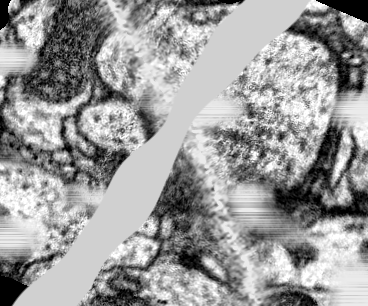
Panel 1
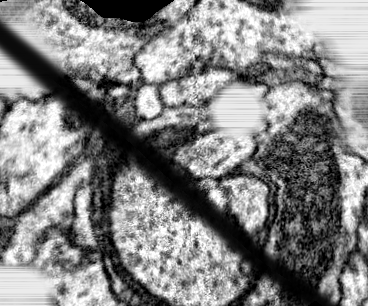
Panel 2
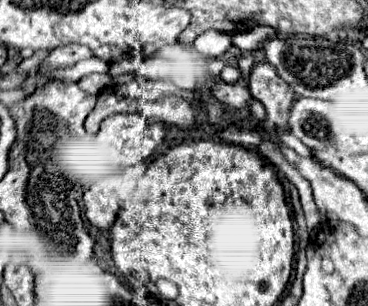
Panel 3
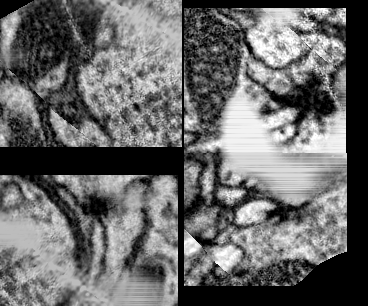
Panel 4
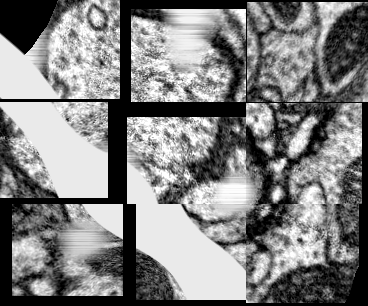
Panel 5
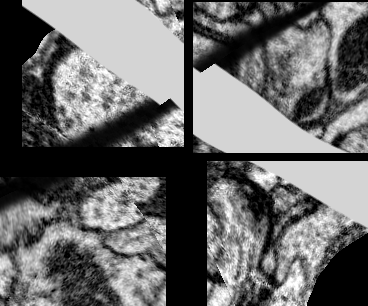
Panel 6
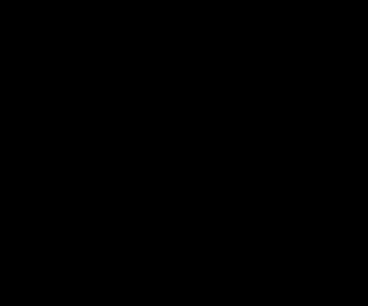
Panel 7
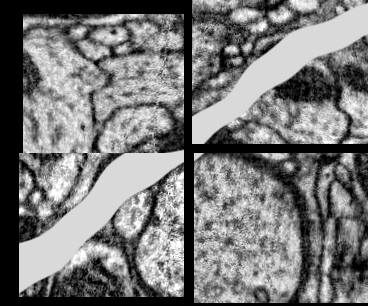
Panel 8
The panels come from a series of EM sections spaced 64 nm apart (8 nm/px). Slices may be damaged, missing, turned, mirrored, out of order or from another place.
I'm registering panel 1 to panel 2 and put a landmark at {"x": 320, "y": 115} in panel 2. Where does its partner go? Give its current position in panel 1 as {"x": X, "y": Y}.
{"x": 14, "y": 98}

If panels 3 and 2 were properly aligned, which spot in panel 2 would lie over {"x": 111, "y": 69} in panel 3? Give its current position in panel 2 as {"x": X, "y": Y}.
{"x": 231, "y": 76}

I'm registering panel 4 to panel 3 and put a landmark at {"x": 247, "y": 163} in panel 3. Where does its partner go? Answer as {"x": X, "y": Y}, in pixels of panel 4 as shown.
{"x": 54, "y": 293}

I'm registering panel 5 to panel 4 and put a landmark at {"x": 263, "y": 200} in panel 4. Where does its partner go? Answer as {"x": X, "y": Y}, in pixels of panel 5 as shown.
{"x": 294, "y": 130}

